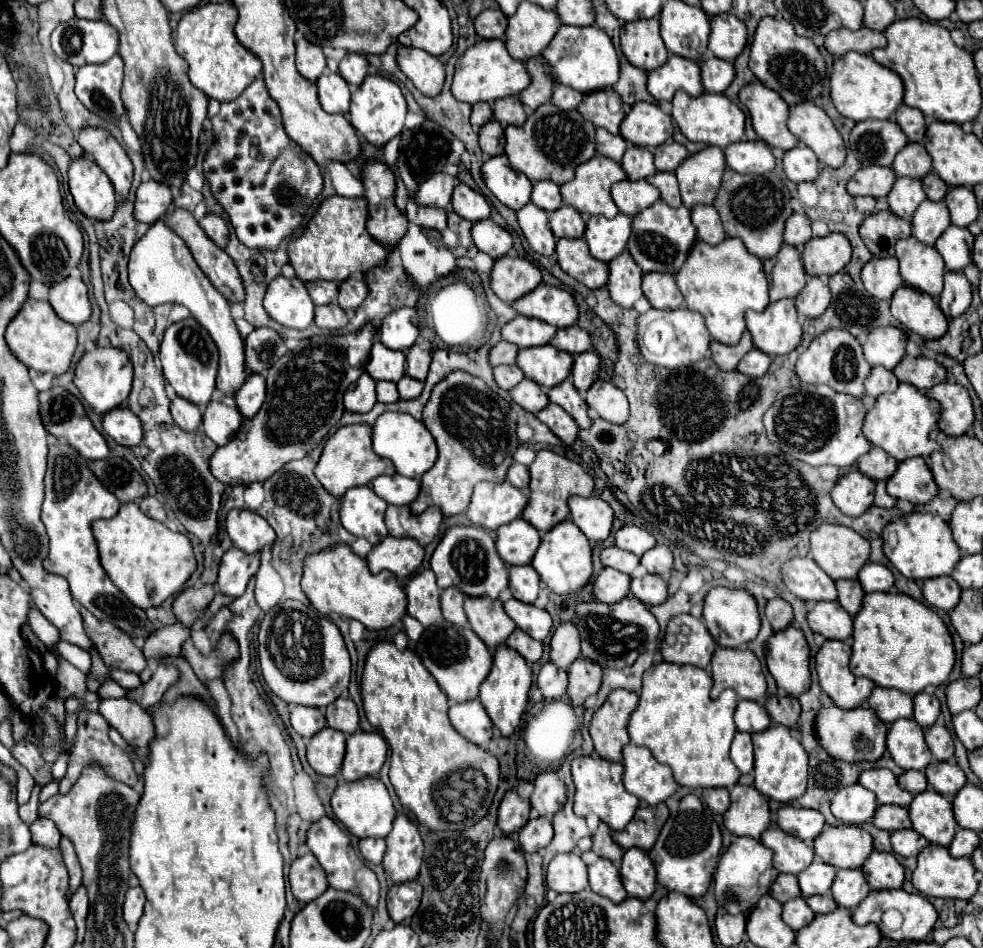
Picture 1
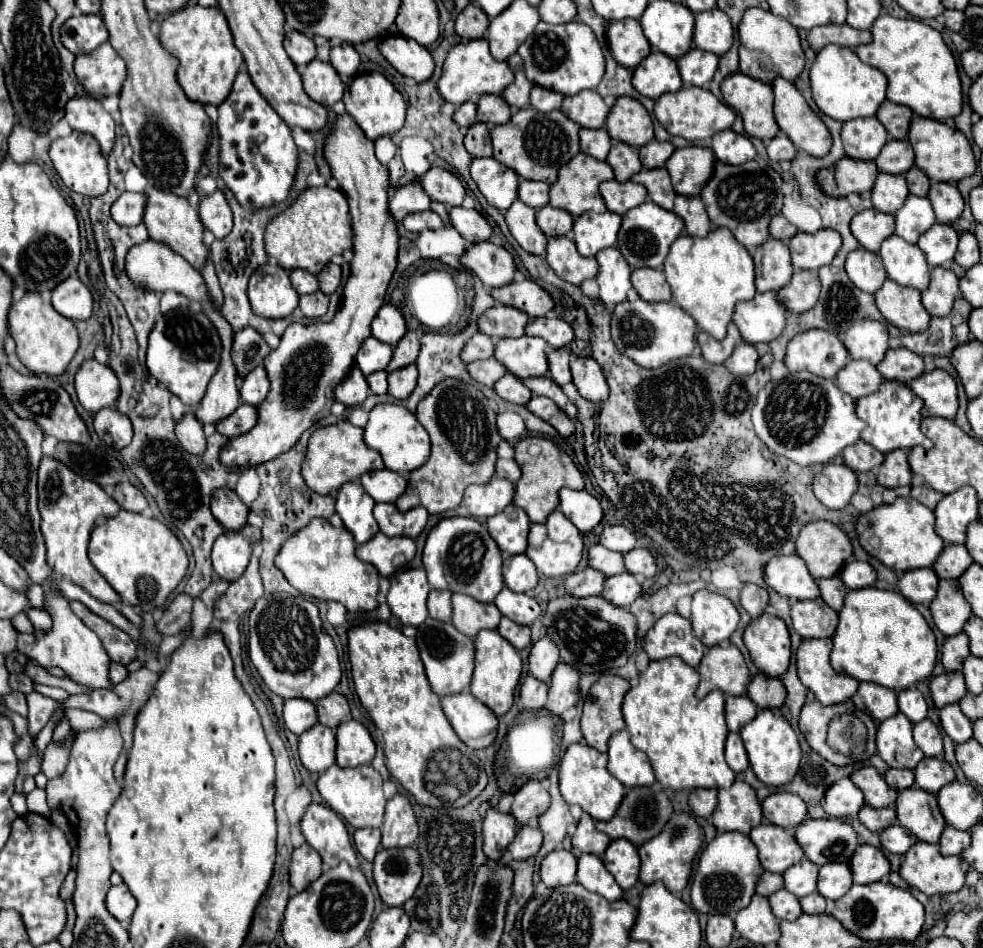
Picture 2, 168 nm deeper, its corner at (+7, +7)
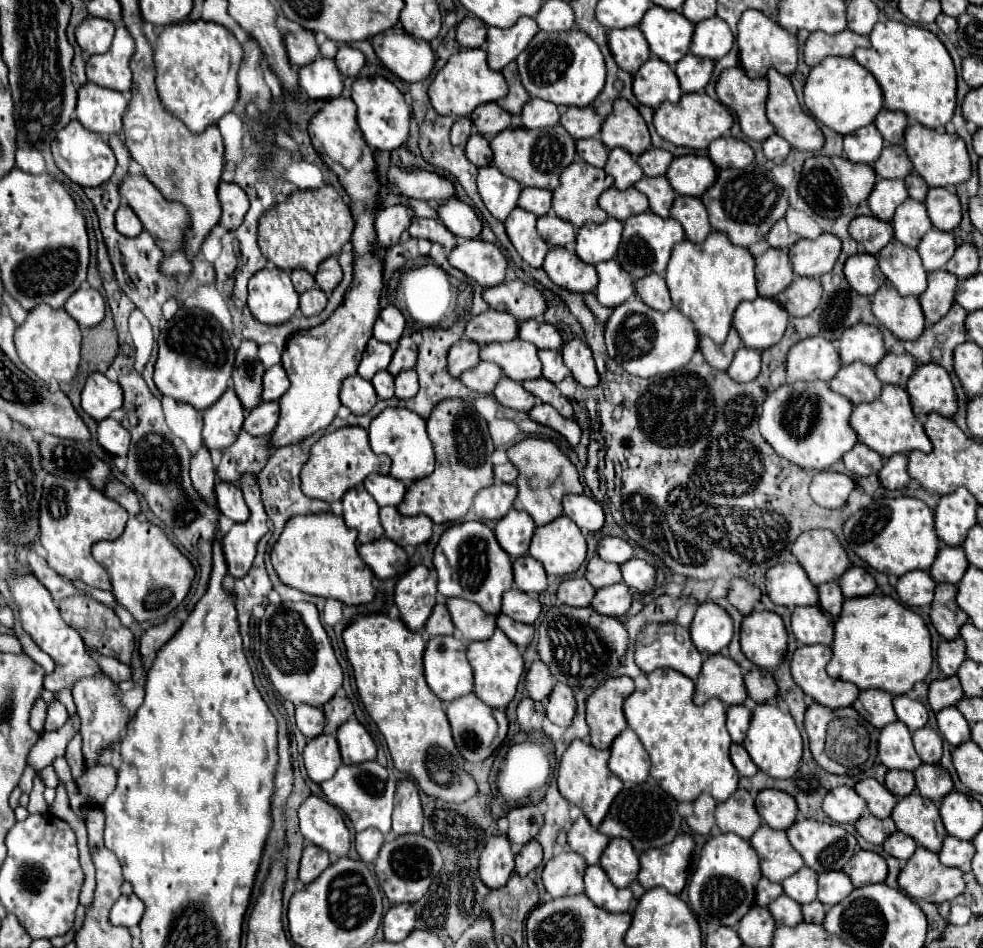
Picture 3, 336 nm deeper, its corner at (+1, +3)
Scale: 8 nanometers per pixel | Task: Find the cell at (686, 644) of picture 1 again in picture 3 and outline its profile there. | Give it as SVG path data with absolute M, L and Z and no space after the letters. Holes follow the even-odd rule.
M675 622L647 624L637 636L635 662L645 674L649 674L657 668L673 668L673 670L679 670L681 674L685 674L687 678L695 680L699 676L699 670L703 664L703 654L699 654L699 650L695 650L695 644L691 642L689 630L685 630L683 626L679 626Z

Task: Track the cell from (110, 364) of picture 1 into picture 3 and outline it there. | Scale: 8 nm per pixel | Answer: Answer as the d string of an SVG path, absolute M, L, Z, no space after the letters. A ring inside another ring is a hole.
M93 372L81 392L81 406L91 418L103 420L123 406L123 390L119 382L109 380L103 372Z

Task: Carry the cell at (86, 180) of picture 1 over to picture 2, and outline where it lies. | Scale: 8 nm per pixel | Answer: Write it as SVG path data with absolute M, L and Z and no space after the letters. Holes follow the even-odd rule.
M73 130L69 136L53 140L53 144L49 148L49 158L51 158L57 174L63 178L65 186L71 188L73 192L79 192L87 198L97 196L97 194L105 194L105 190L109 186L107 160L105 160L105 156L93 136Z

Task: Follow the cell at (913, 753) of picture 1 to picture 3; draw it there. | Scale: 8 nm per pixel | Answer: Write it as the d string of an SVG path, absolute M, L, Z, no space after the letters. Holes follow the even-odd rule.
M893 722L881 730L879 736L879 758L889 770L909 770L913 772L921 758L915 754L911 732L903 722Z

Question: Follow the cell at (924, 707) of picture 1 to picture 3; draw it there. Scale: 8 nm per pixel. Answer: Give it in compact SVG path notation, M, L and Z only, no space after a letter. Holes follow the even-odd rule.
M907 694L899 696L899 698L893 698L893 708L897 712L897 718L901 722L905 722L911 732L915 732L915 730L919 730L927 724L929 714L927 714L925 704L915 700L915 698L909 698Z

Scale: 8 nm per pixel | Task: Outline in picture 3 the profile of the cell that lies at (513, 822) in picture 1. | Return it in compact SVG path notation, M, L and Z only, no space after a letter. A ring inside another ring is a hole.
M505 834L493 836L479 860L479 876L487 888L501 888L507 884L513 866L515 866L515 850Z

